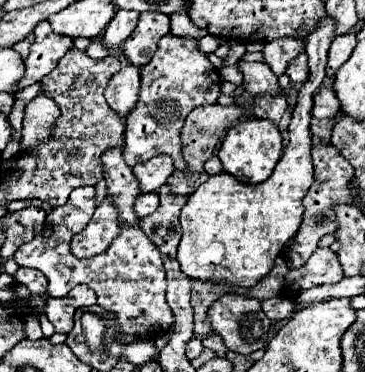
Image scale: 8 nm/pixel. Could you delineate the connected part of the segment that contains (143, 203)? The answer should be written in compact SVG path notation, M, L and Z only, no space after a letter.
M148 192L148 194L138 194L138 200L134 202L134 212L138 218L146 218L158 208L158 192Z

